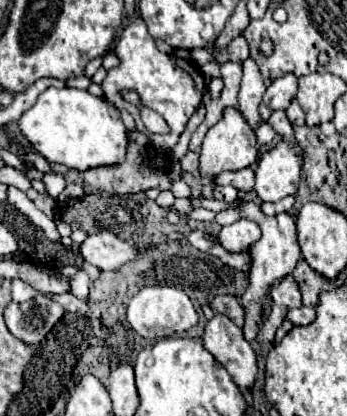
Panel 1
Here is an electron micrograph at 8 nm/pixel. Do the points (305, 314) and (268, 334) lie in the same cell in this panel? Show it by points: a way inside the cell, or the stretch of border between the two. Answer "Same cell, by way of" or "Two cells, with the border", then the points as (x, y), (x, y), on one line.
Two cells, with the border (286, 318), (287, 312), (289, 312), (289, 310), (301, 307), (302, 305)

